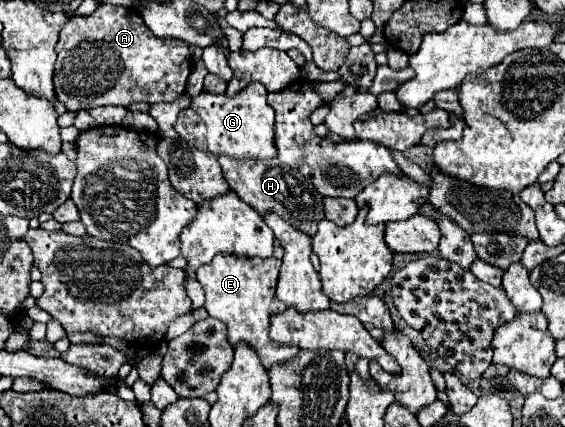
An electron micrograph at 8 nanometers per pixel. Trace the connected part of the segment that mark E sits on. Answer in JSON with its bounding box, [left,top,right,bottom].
[196,253,298,369]

